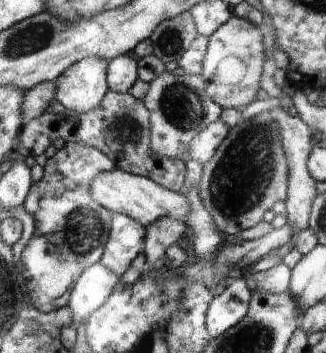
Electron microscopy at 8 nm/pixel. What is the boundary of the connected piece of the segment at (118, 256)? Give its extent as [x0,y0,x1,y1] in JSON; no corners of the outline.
[101,213,147,280]

